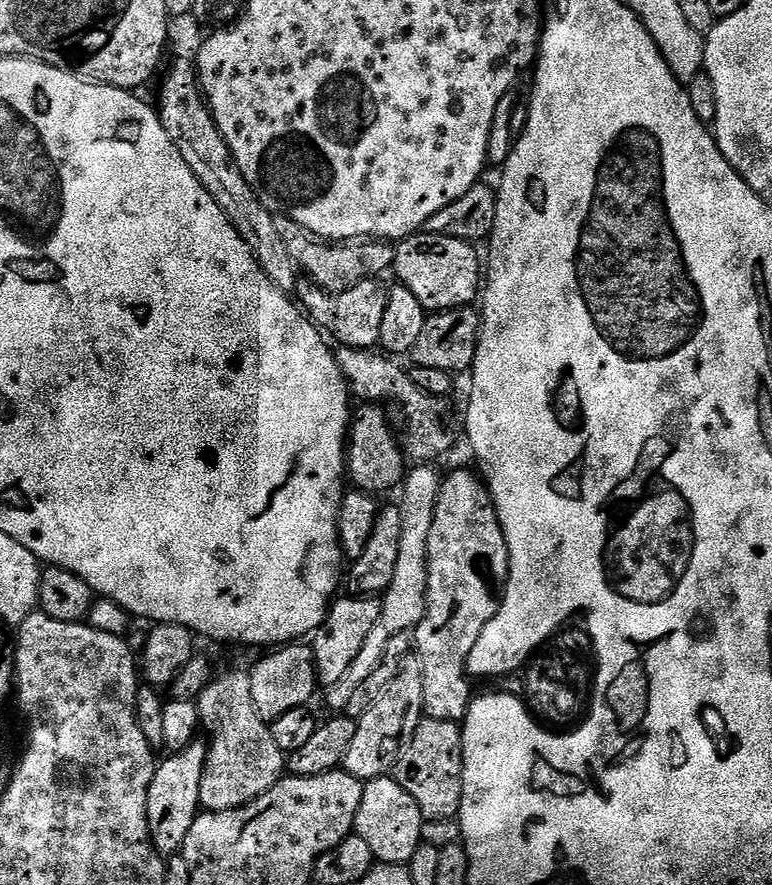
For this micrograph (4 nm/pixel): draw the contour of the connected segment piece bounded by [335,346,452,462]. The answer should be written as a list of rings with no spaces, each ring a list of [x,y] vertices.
[[[340,346],[335,349],[335,354],[344,379],[348,382],[351,395],[355,399],[357,396],[357,401],[385,402],[384,400],[389,400],[390,403],[404,408],[404,424],[408,427],[408,433],[402,436],[402,447],[409,461],[436,462],[439,456],[444,456],[451,450],[452,420],[448,417],[449,401],[447,399],[431,396],[418,390],[418,386],[410,382],[407,371],[403,367],[400,369],[395,359],[379,351]]]

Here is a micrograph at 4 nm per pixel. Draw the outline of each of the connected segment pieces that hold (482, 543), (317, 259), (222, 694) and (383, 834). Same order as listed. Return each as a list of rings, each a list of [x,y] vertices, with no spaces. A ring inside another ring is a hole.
[[[452,472],[443,477],[434,510],[434,526],[430,526],[428,605],[422,622],[414,629],[414,652],[424,667],[424,714],[430,720],[460,722],[468,713],[468,705],[474,699],[466,675],[470,650],[474,650],[478,634],[486,630],[486,622],[499,610],[498,593],[508,575],[508,547],[496,507],[483,479],[472,472]]]
[[[274,215],[274,227],[286,245],[286,251],[295,262],[297,269],[313,284],[325,288],[327,292],[345,292],[358,282],[383,277],[383,272],[393,267],[396,262],[395,247],[386,240],[346,240],[333,242],[323,240],[318,234],[306,230],[306,226],[298,226],[289,216]]]
[[[224,672],[213,675],[212,681],[206,686],[206,690],[202,690],[199,700],[196,701],[196,709],[200,712],[200,722],[203,731],[212,732],[212,737],[206,740],[208,745],[208,760],[204,763],[204,773],[202,774],[202,786],[200,787],[200,807],[206,812],[221,812],[222,810],[234,810],[242,808],[245,804],[249,804],[252,800],[257,800],[262,794],[266,794],[266,790],[270,790],[286,772],[286,754],[282,750],[278,750],[278,745],[274,743],[272,737],[272,729],[269,721],[258,718],[258,710],[254,710],[254,698],[250,694],[250,675],[244,672]]]
[[[391,775],[379,776],[367,781],[362,790],[362,806],[358,806],[355,835],[362,837],[370,846],[373,861],[381,864],[407,866],[422,843],[426,821],[418,810],[418,802],[398,786]]]

